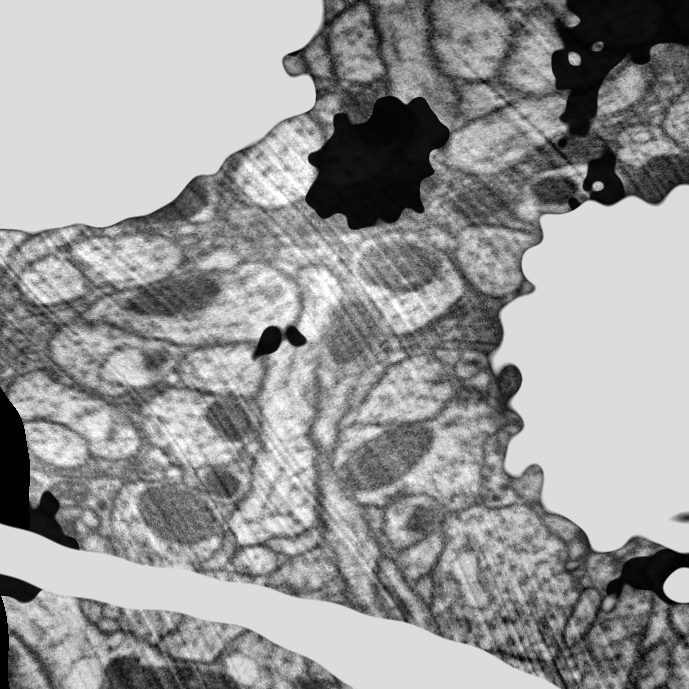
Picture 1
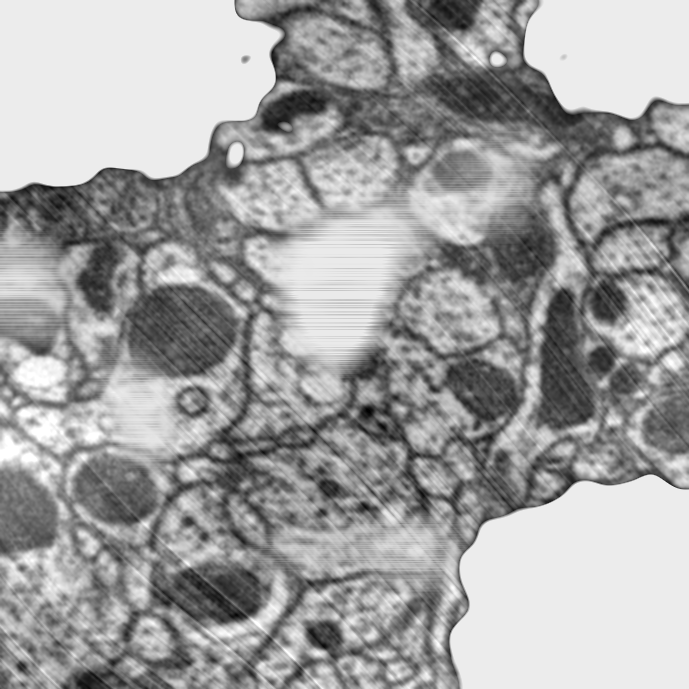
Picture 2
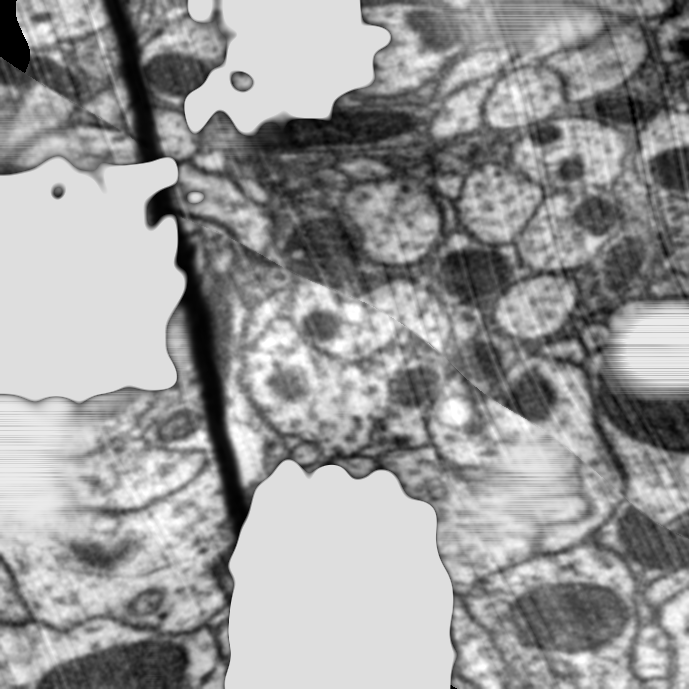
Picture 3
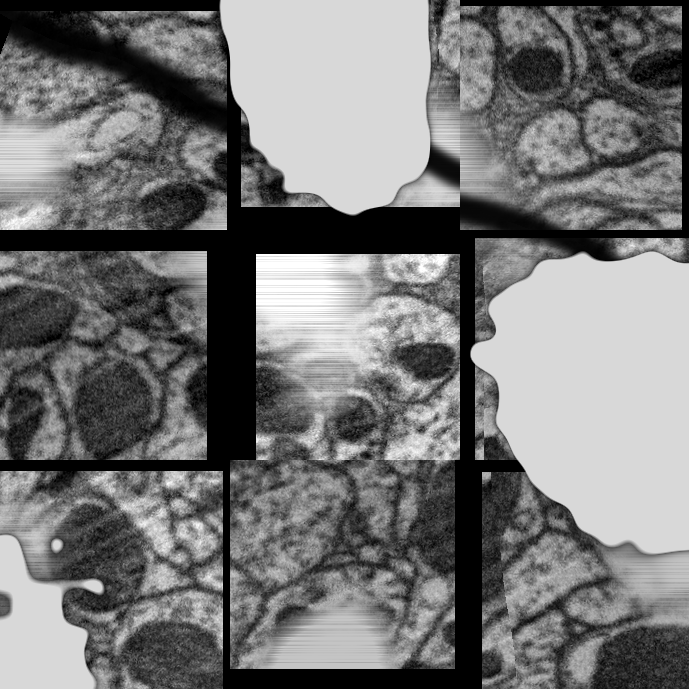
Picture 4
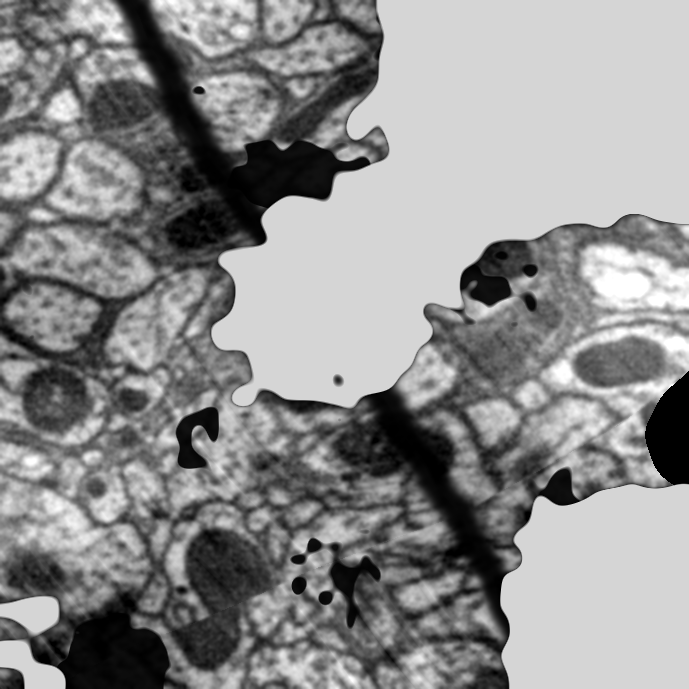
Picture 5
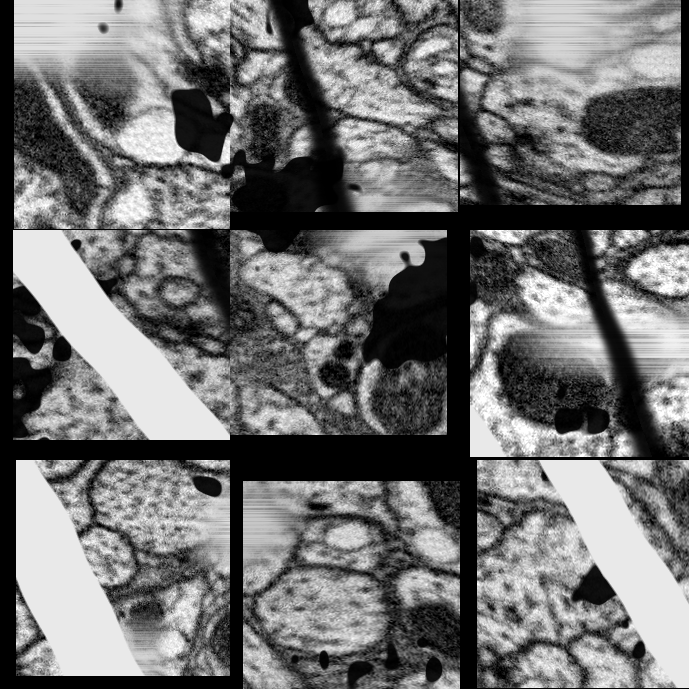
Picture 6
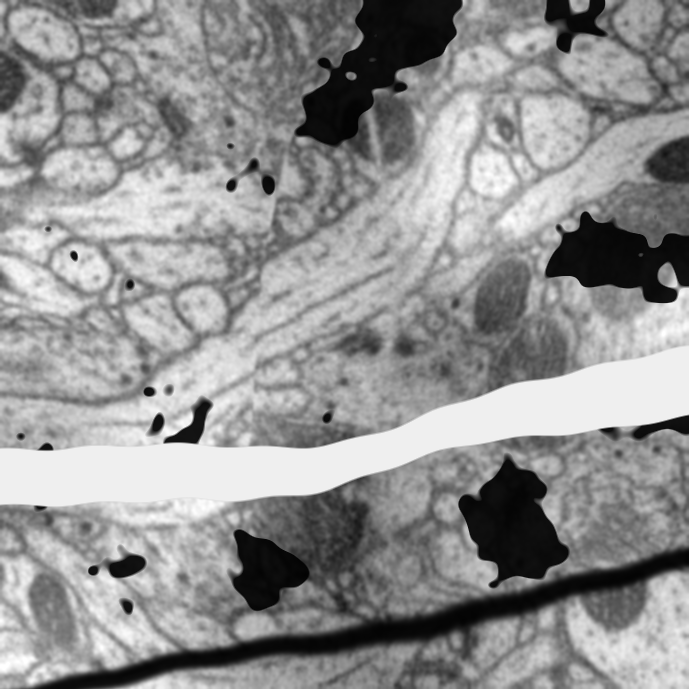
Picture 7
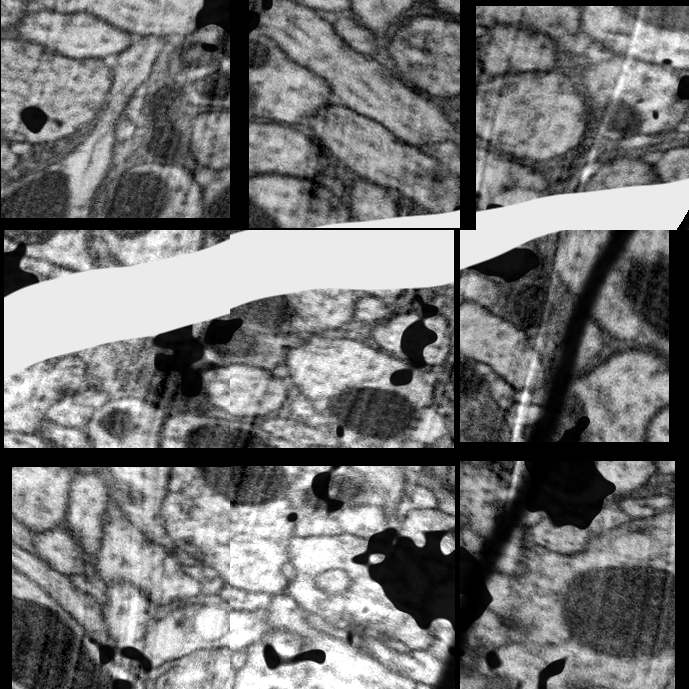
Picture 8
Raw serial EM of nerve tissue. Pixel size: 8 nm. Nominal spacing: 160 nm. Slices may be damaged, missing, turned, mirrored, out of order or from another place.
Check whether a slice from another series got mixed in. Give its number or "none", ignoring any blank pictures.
7

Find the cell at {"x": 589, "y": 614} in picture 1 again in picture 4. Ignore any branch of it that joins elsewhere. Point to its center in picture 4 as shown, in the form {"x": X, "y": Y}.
{"x": 112, "y": 406}

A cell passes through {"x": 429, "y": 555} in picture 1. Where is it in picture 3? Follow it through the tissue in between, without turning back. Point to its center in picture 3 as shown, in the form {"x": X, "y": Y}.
{"x": 360, "y": 469}

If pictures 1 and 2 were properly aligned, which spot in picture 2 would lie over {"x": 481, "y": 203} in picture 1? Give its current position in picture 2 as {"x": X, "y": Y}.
{"x": 358, "y": 113}

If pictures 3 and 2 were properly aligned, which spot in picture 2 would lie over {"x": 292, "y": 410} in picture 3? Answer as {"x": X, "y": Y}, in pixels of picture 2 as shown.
{"x": 484, "y": 419}

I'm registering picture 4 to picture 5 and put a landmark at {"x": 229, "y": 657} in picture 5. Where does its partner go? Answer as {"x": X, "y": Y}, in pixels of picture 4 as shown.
{"x": 424, "y": 569}

